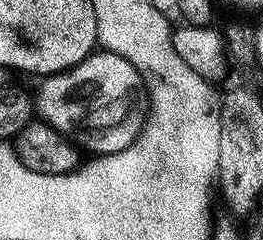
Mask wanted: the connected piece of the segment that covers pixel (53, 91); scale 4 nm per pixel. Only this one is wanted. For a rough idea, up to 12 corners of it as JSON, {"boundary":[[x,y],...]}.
{"boundary":[[93,51],[39,82],[39,120],[98,155],[144,128],[144,77]]}

